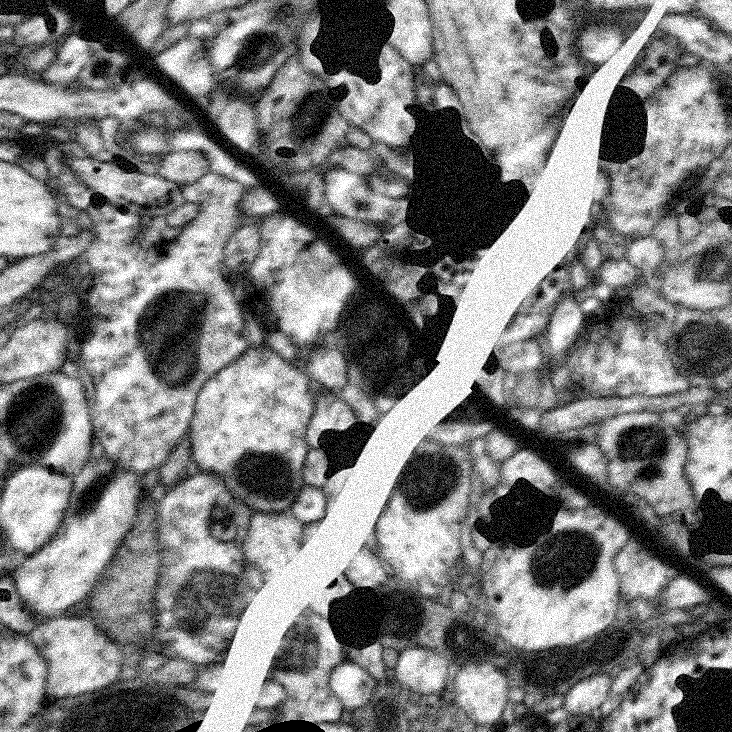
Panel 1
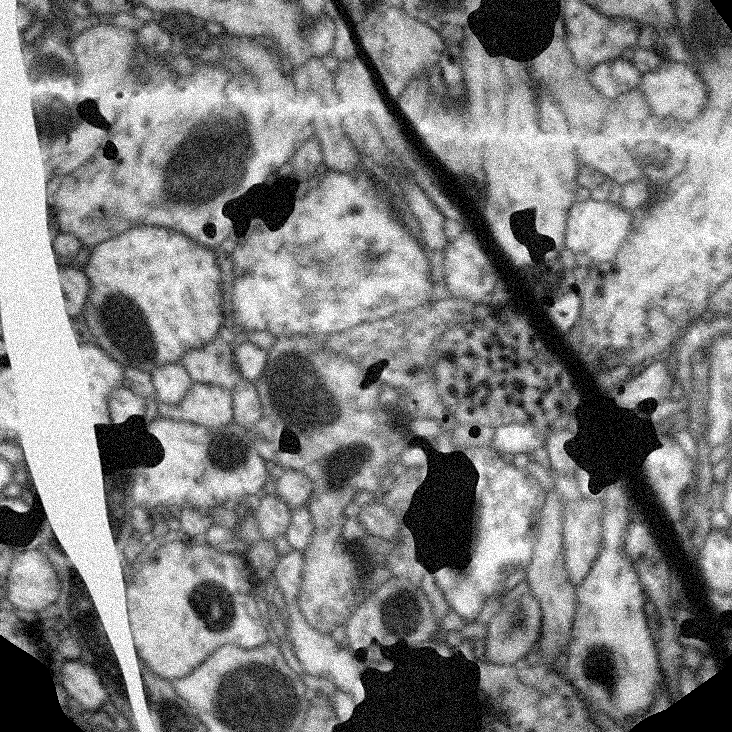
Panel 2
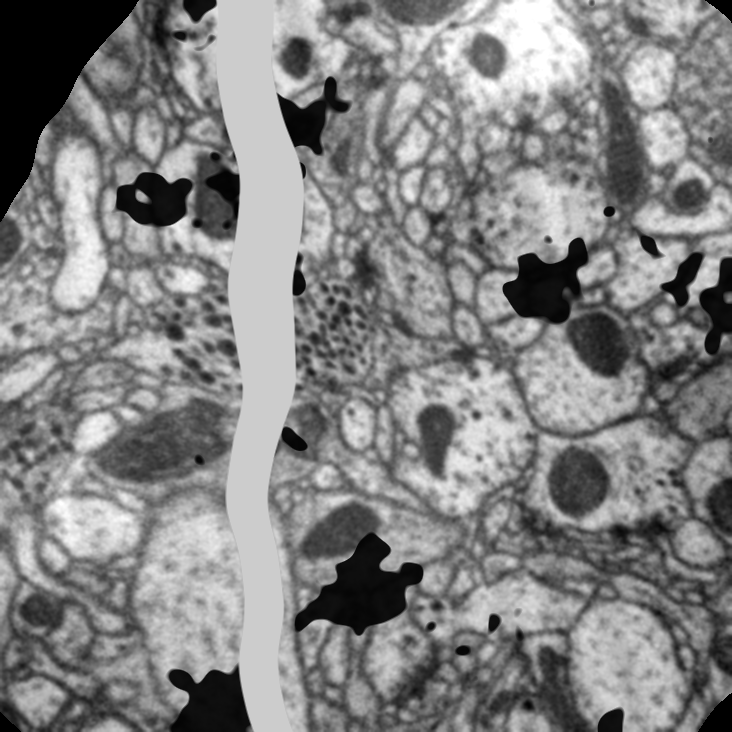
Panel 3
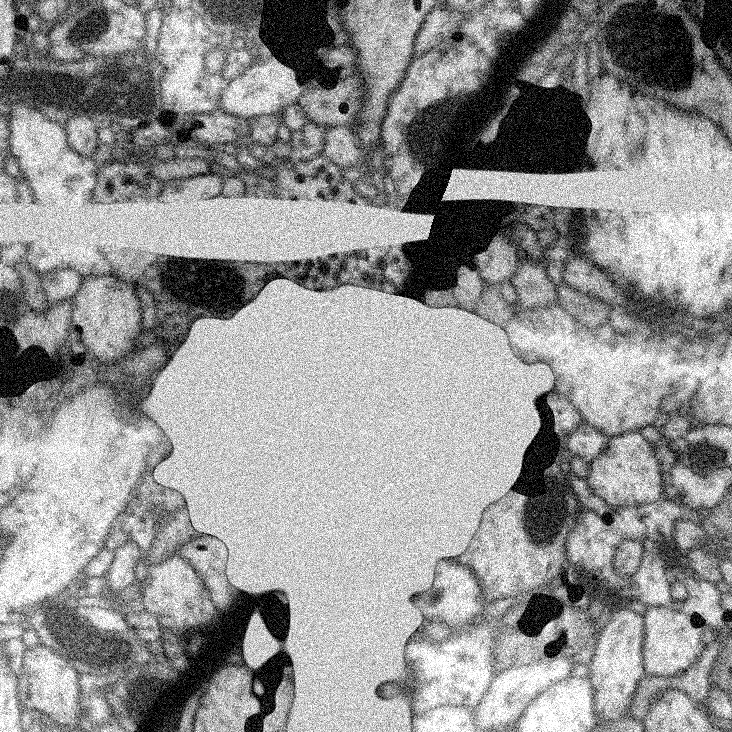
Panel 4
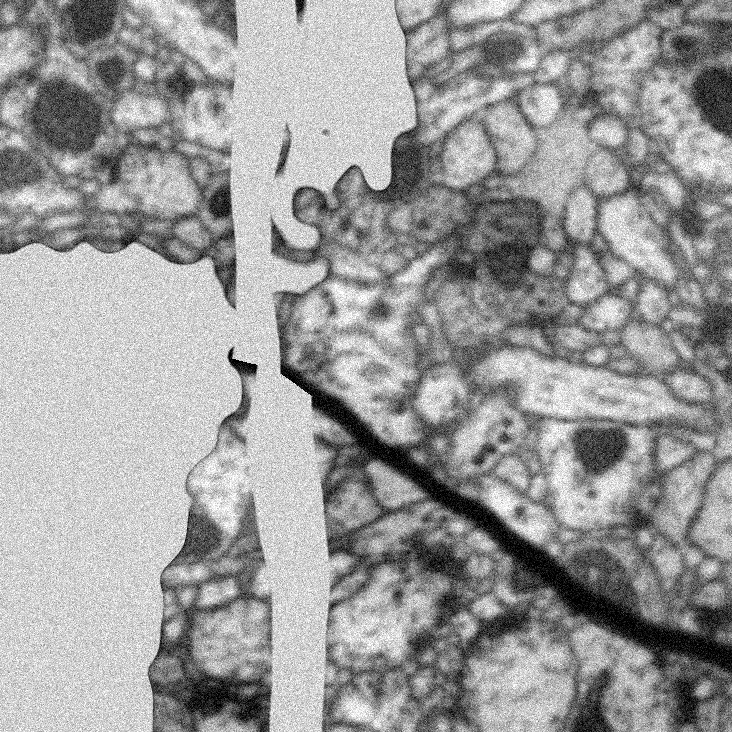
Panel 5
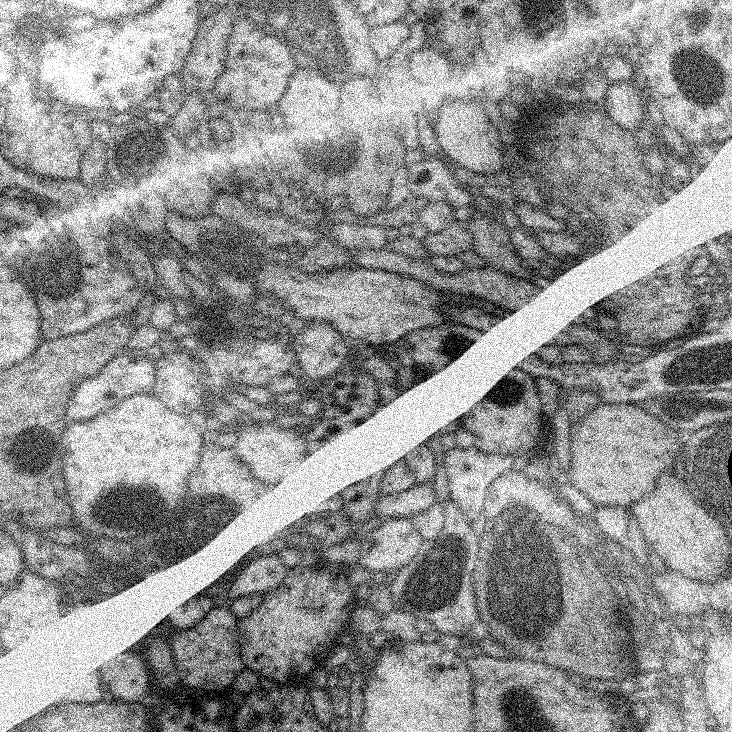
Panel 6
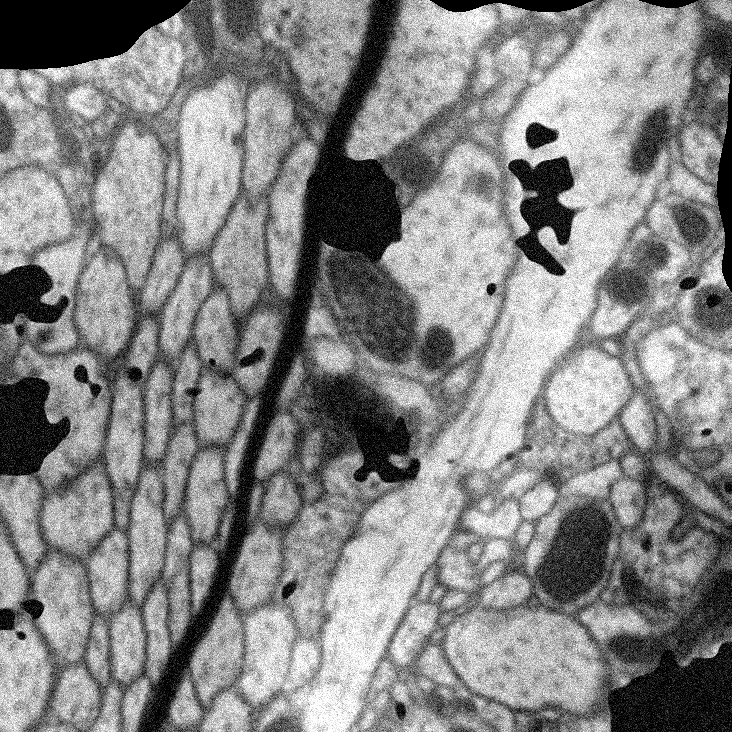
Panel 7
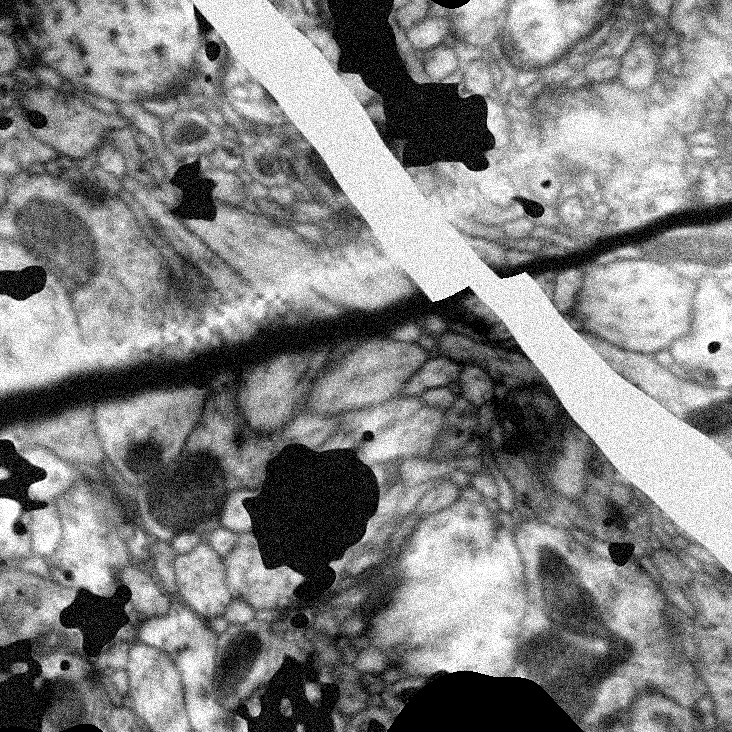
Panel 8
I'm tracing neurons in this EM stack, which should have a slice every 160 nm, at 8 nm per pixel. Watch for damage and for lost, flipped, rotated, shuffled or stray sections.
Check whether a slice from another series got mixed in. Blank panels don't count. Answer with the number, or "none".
7

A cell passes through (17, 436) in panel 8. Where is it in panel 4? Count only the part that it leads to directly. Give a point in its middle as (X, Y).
(447, 727)

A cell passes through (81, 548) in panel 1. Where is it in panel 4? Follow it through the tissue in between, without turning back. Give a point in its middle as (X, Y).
(684, 729)

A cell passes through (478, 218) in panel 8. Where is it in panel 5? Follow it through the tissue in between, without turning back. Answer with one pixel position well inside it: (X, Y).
(609, 313)

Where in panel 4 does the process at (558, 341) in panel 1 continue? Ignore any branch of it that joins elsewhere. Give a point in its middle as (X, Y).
(341, 147)

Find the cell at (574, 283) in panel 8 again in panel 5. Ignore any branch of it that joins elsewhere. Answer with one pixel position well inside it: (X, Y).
(525, 523)

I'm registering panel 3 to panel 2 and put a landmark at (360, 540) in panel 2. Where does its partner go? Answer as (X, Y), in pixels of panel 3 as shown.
(355, 172)

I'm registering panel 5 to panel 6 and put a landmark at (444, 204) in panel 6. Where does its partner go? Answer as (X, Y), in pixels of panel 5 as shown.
(589, 287)

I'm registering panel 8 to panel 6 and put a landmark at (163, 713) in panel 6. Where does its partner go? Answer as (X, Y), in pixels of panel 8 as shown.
(168, 628)

